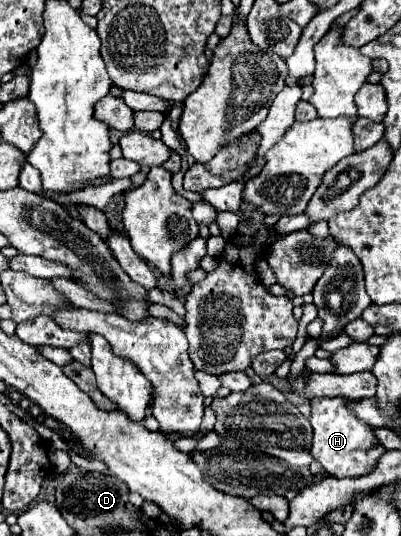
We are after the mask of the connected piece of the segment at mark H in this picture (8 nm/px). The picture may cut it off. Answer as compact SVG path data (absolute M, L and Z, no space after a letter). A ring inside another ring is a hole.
M319 398L311 400L311 426L313 426L313 458L327 470L329 476L335 478L357 478L371 474L375 470L377 460L385 452L385 448L375 438L373 430L363 424L349 408L345 406L347 398Z

